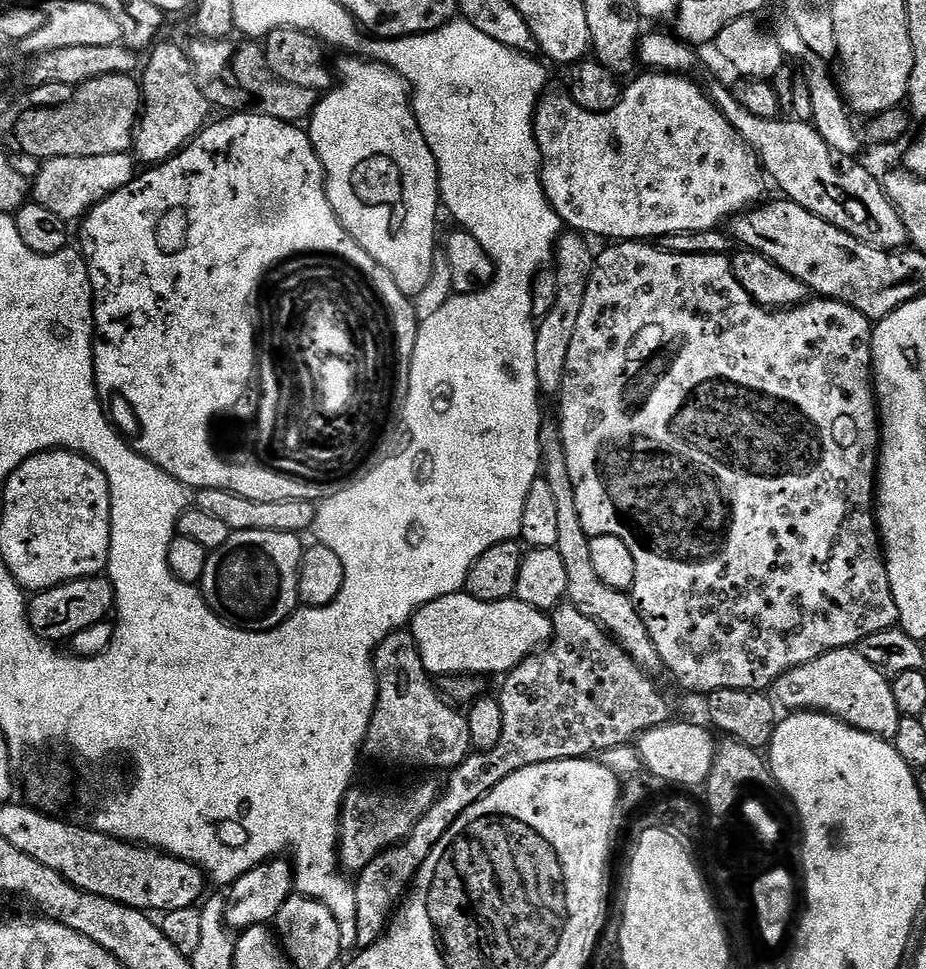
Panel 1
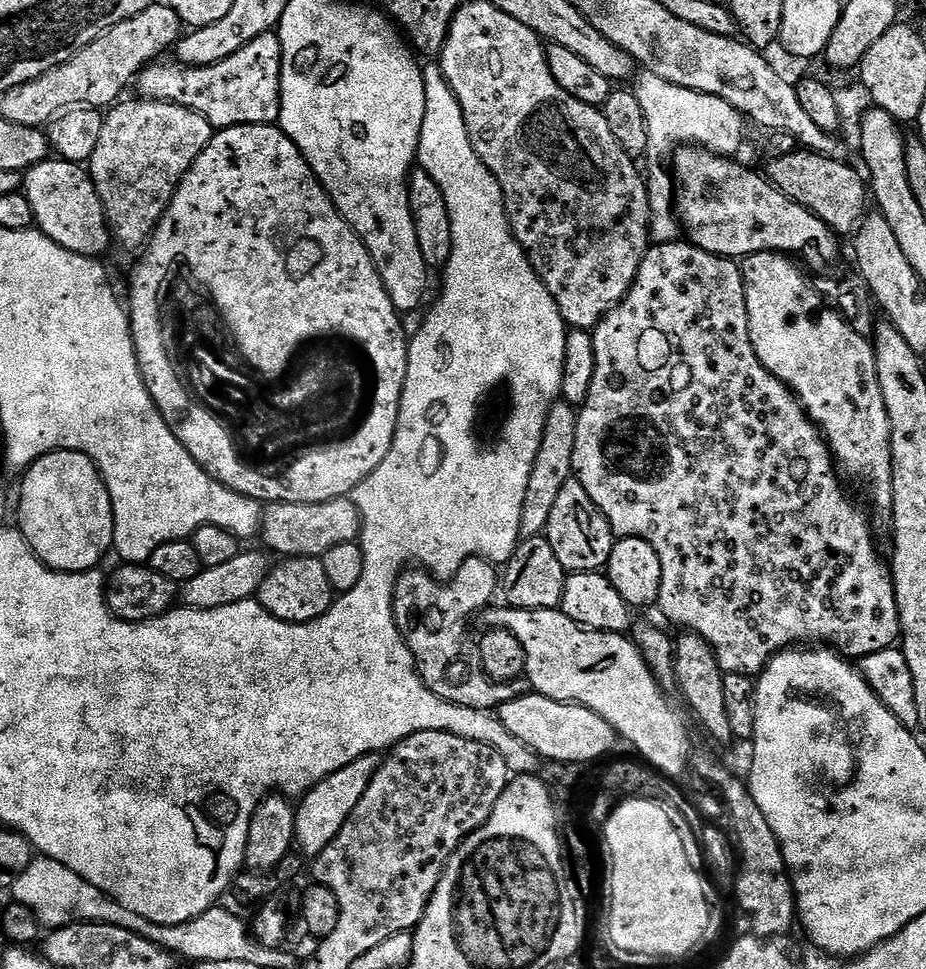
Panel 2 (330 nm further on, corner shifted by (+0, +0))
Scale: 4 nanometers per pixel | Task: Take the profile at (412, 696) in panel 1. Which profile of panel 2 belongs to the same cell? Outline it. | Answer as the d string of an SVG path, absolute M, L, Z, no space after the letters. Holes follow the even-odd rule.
M475 556L466 561L458 570L458 574L447 582L441 582L430 572L405 570L400 573L394 590L396 625L404 634L404 641L408 644L410 654L416 663L416 672L422 678L422 682L438 698L458 706L466 706L470 710L490 712L499 709L500 705L510 702L518 695L516 684L499 684L488 677L482 666L477 637L475 635L472 637L472 628L468 625L475 612L477 614L483 613L493 603L492 595L495 592L497 595L497 565L490 560L484 560L481 556Z

